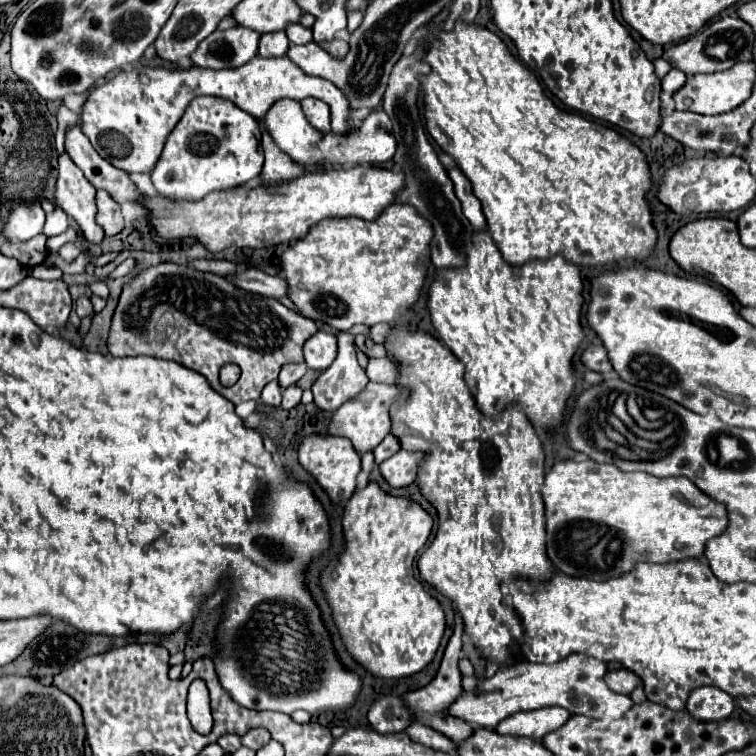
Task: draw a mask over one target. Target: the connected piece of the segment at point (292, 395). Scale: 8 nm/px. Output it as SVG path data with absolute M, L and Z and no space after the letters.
M290 385L288 389L284 389L282 393L282 409L292 409L300 403L300 397L302 397L302 389L298 385Z

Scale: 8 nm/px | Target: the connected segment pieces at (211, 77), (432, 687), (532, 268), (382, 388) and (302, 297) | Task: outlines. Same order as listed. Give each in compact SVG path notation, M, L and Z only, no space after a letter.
M256 55L254 59L250 59L240 67L218 69L218 71L216 69L186 71L186 69L162 69L162 67L144 67L144 65L122 69L104 85L98 85L90 91L82 107L80 129L90 139L98 155L108 163L112 163L114 167L126 173L150 173L162 153L166 137L182 117L188 103L198 95L214 95L214 97L230 99L236 107L240 107L242 111L258 119L262 129L262 149L266 155L266 163L262 169L262 179L264 179L262 185L290 181L304 173L302 167L294 165L294 161L290 161L290 157L286 157L286 153L282 153L274 145L270 133L266 133L266 125L262 125L270 105L274 105L278 99L284 97L290 99L318 97L330 105L332 121L336 123L336 127L332 127L334 133L348 131L348 119L352 111L348 107L348 99L330 81L302 73L298 65L292 65L288 57L264 59Z
M454 611L454 623L456 623L456 627L454 627L454 633L452 633L452 637L448 641L448 647L444 651L444 659L442 659L442 665L438 669L438 675L426 687L422 687L418 691L412 691L412 693L406 693L404 699L406 699L406 705L410 709L414 709L414 715L416 715L418 721L422 721L422 723L430 725L432 729L444 733L448 739L462 741L462 739L470 737L472 727L466 725L466 721L458 721L456 717L444 715L444 709L448 709L448 705L452 705L454 699L462 693L462 685L460 685L462 675L460 675L460 669L458 669L458 661L460 661L460 651L462 651L462 631L464 631L464 623L462 623L462 619L460 619L460 615L456 611Z
M488 229L472 233L472 247L462 267L436 269L428 289L428 311L438 337L466 367L466 383L484 415L498 415L510 403L518 403L536 427L554 429L562 423L566 399L574 389L572 357L584 339L580 325L582 309L580 269L554 255L542 261L510 265L502 259L500 249L488 235Z
M384 383L366 385L366 389L362 393L358 393L358 397L346 401L346 405L342 405L340 409L336 409L332 413L332 419L328 423L328 435L350 439L354 449L358 451L358 455L372 451L390 433L388 407L396 399L396 395L398 395L396 385L384 385Z
M390 205L382 217L364 221L358 217L328 217L314 225L306 237L288 247L280 257L282 279L290 285L290 301L296 305L298 315L314 323L326 323L336 331L346 331L358 323L394 323L400 311L406 311L420 297L426 267L430 265L430 239L432 225L416 215L410 205Z

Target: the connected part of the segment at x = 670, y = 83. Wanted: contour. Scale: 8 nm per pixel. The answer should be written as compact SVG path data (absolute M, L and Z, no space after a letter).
M670 69L670 73L662 79L662 89L670 95L674 95L682 85L686 83L686 75L678 69Z

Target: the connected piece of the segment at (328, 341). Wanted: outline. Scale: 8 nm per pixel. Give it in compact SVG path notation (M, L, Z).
M316 331L304 343L304 361L310 369L324 371L336 359L336 335L326 331Z

